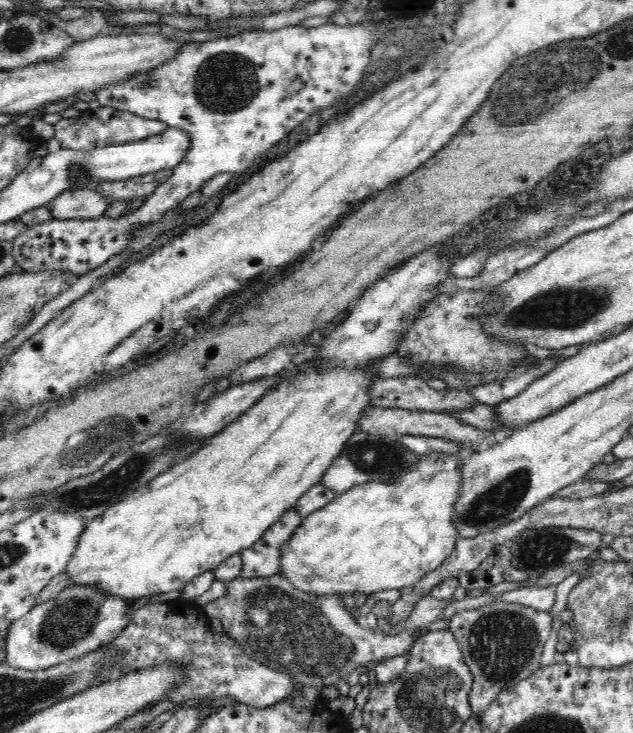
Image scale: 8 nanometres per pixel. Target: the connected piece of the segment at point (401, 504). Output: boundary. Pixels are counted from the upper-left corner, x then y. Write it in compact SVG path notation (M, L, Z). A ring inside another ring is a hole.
M430 452L420 455L412 468L406 468L394 480L368 482L339 493L324 508L304 517L292 534L292 540L282 546L279 576L290 581L300 592L316 596L351 594L360 597L381 590L408 591L413 588L447 560L460 540L456 525L452 523L461 487L460 459L460 454Z

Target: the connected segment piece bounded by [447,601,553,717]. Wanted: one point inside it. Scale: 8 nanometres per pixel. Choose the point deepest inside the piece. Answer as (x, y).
(502, 643)

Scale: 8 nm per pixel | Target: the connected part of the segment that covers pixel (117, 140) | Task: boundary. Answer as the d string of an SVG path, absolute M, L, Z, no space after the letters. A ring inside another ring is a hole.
M101 106L93 111L82 111L81 115L75 118L62 117L62 119L58 120L53 126L55 128L55 138L61 143L61 148L84 150L86 152L90 152L90 150L94 148L104 148L105 146L126 144L142 140L149 136L160 134L168 128L166 123L162 123L159 120L147 119L146 117L138 116L130 111L121 111L110 106Z

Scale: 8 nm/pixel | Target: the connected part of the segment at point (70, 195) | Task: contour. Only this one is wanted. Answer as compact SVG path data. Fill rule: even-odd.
M72 188L61 192L58 197L47 204L54 219L72 220L72 219L97 219L104 217L104 211L112 203L111 198L102 196L99 192L94 192L89 188Z

